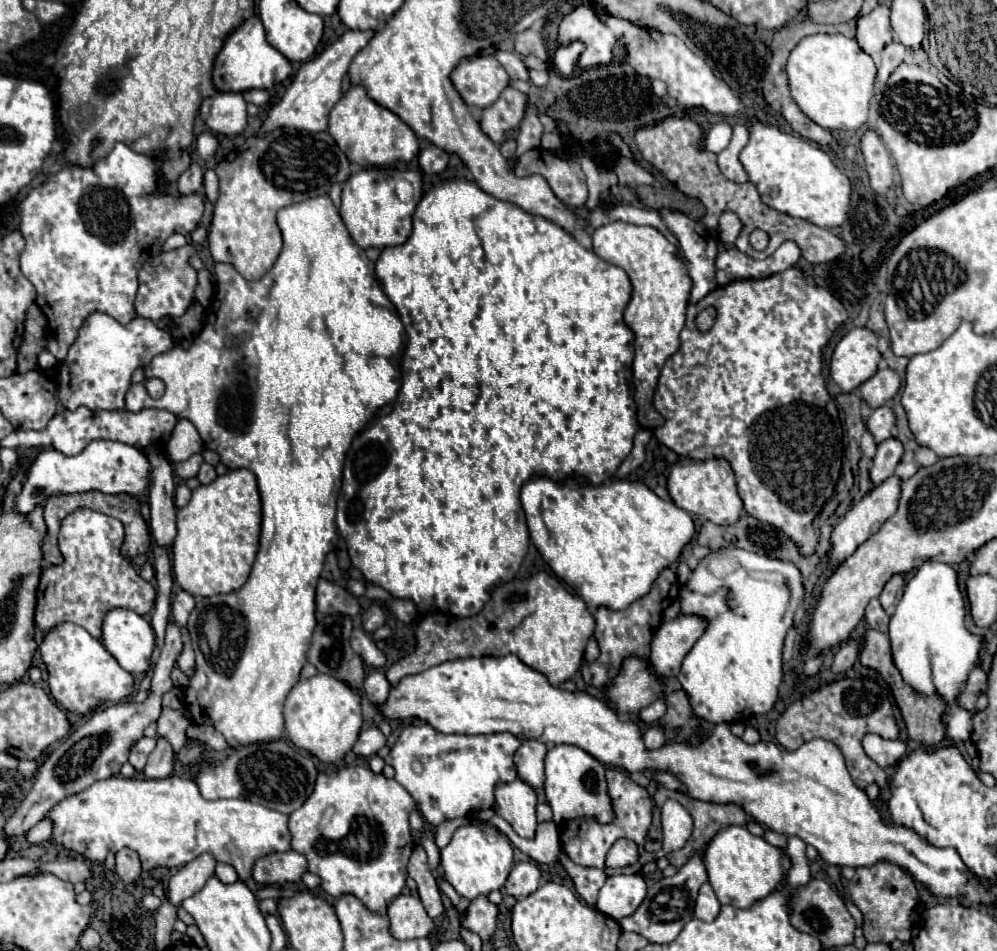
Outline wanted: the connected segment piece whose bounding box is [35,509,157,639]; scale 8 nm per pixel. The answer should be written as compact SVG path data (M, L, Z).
M77 509L65 517L59 533L59 549L65 561L45 569L37 589L35 623L43 631L49 631L57 623L71 621L85 627L93 637L101 639L99 625L103 619L103 609L131 607L139 615L147 615L153 609L157 591L151 583L139 577L133 565L119 553L121 543L123 523L109 515L91 509Z

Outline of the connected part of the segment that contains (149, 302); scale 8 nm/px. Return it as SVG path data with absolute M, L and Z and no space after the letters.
M191 245L161 253L147 261L141 271L139 271L139 291L135 299L135 311L139 317L147 317L151 321L159 321L167 315L179 317L187 311L187 307L193 301L195 295L195 283L197 283L197 273L189 265L189 257L195 255L195 249Z

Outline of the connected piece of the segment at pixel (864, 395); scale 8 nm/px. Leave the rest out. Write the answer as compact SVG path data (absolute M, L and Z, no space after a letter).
M883 369L883 371L877 371L871 379L867 379L859 387L859 395L871 409L875 409L893 399L893 395L899 389L899 383L901 383L899 375L893 369Z

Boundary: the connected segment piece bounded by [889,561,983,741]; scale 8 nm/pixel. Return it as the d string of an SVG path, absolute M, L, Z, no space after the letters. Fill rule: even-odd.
M925 561L911 581L905 585L905 593L897 603L895 615L889 623L891 649L895 665L901 671L907 685L919 693L949 695L949 713L943 717L947 725L947 737L951 741L965 741L971 735L971 711L961 709L955 703L955 695L963 689L965 679L973 667L979 665L981 637L971 635L965 625L965 599L961 595L957 573L951 565L939 561Z

